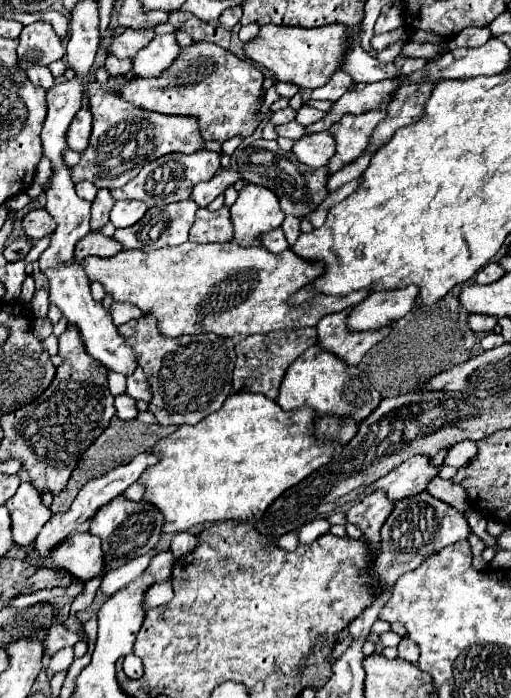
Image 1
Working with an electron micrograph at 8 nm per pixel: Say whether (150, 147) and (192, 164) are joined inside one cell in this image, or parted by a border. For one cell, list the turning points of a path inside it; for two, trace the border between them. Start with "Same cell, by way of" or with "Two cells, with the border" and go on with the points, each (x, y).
Two cells, with the border (111, 190), (126, 185), (150, 161), (155, 161), (170, 153), (192, 154), (203, 149)

